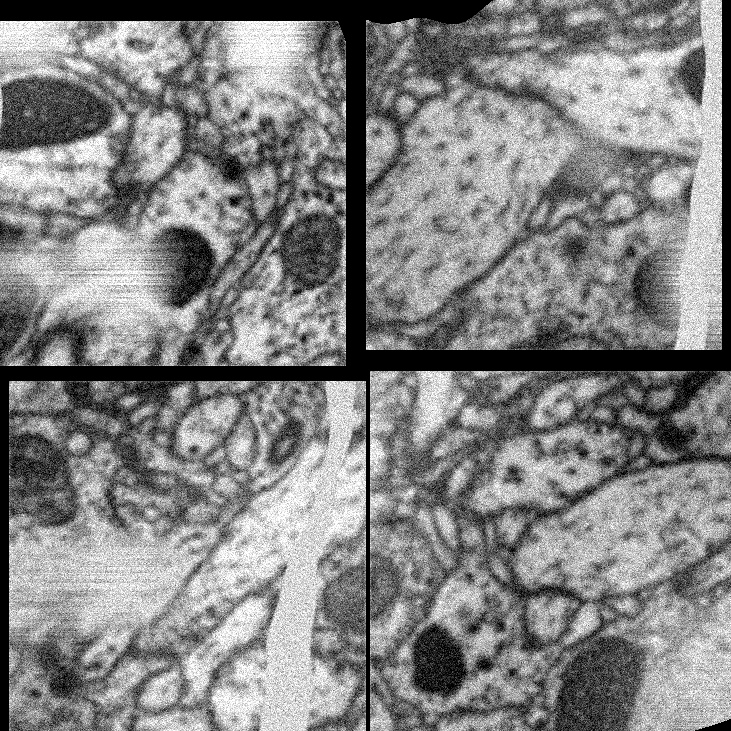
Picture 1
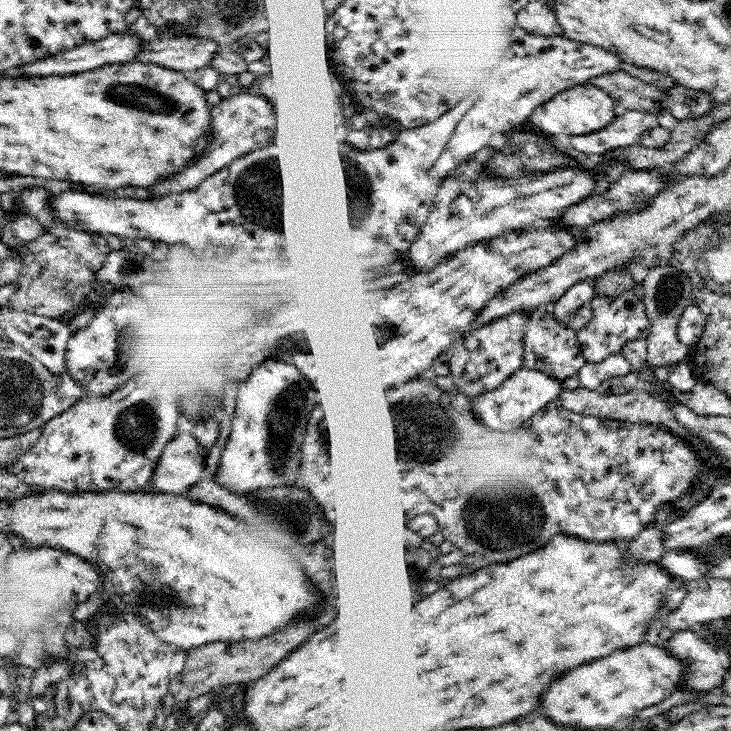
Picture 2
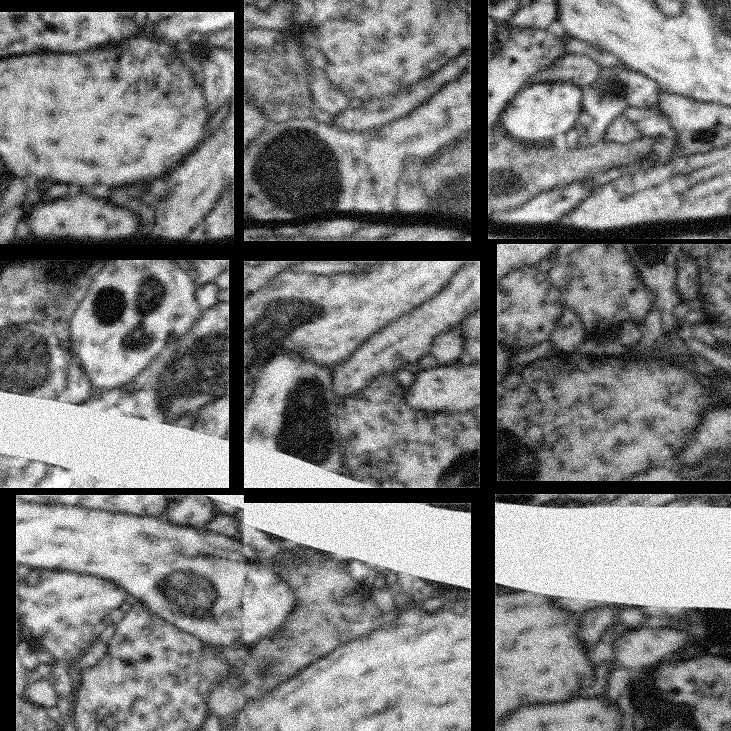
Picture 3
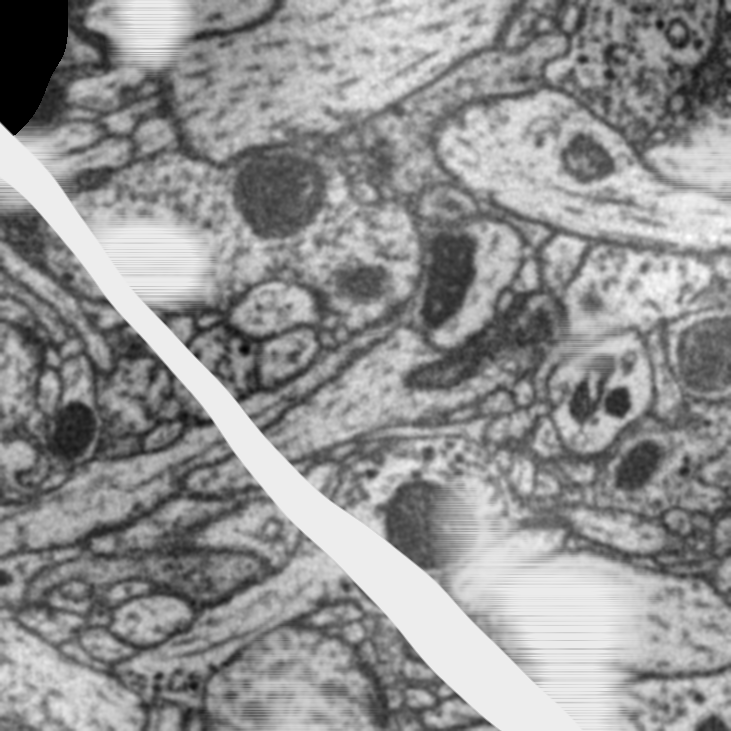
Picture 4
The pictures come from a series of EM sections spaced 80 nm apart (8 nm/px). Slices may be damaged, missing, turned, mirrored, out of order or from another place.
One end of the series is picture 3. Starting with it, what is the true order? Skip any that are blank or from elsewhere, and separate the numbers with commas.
3, 4, 2, 1

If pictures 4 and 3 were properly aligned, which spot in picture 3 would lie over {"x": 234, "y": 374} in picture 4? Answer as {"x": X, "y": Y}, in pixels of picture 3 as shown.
{"x": 515, "y": 299}

